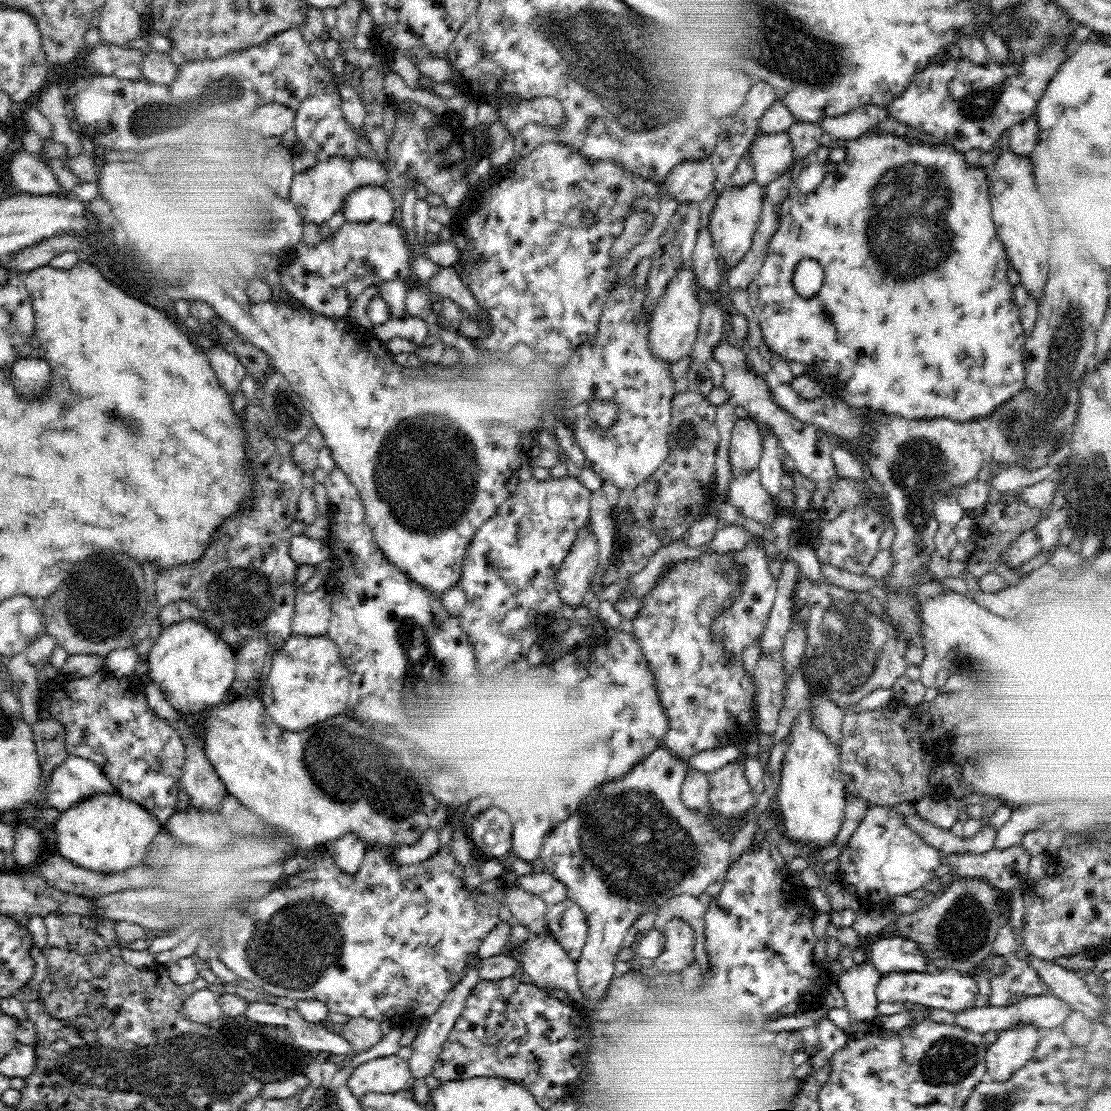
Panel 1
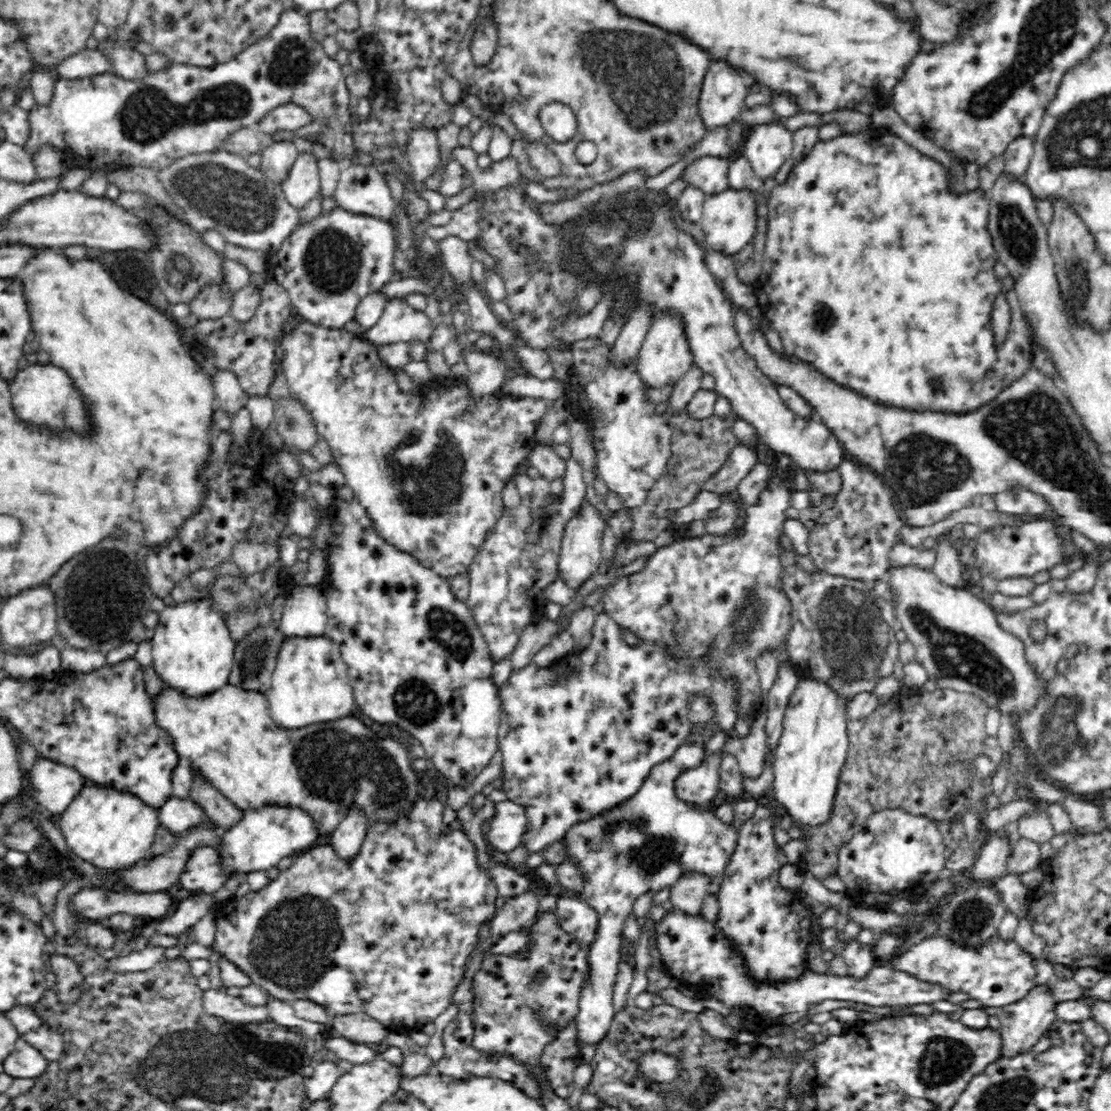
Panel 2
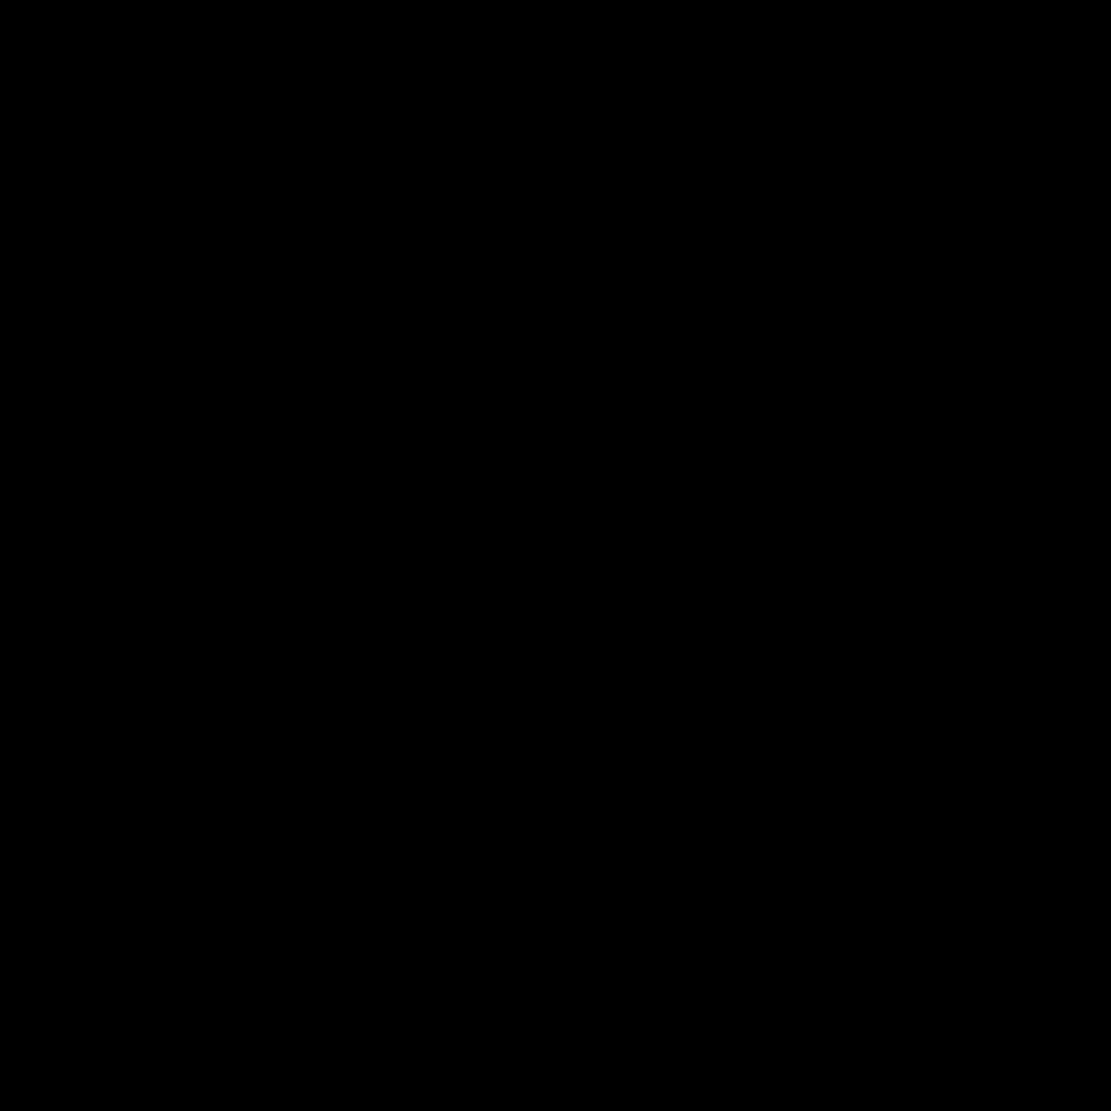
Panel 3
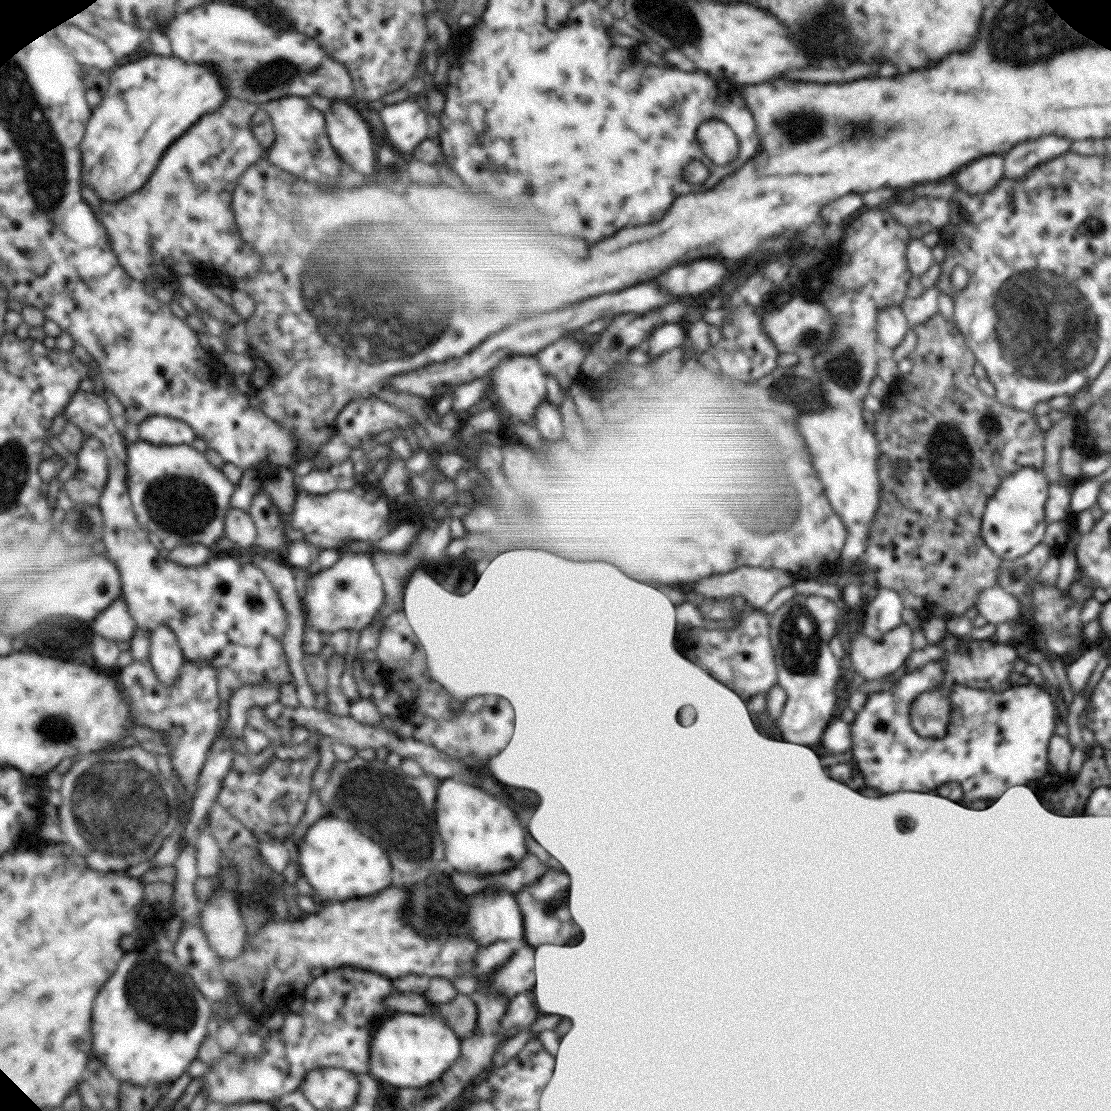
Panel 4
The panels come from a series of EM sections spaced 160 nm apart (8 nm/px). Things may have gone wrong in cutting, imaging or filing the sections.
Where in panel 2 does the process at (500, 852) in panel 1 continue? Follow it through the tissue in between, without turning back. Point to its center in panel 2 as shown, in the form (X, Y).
(507, 829)

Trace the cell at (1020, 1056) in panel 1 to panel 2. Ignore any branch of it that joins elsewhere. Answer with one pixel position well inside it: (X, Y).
(1027, 1022)

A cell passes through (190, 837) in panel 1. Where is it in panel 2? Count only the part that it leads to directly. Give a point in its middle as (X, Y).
(178, 815)

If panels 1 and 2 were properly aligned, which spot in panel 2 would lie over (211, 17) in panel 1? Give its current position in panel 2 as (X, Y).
(211, 17)

